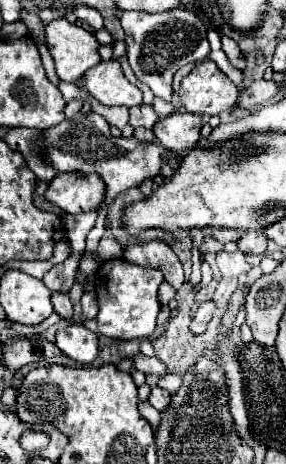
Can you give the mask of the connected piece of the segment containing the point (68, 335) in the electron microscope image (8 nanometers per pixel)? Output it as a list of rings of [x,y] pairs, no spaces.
[[[71,323],[65,329],[57,331],[55,345],[73,361],[89,365],[97,357],[97,333],[89,331],[85,325]]]

